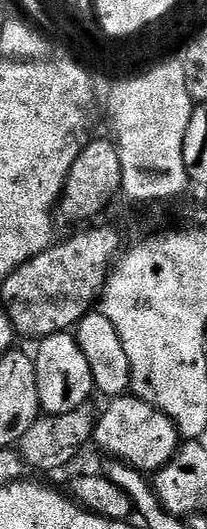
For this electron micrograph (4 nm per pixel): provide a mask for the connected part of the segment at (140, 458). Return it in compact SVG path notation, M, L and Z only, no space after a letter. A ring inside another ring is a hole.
M127 393L113 398L108 408L99 414L93 442L111 460L130 464L137 471L155 473L176 455L182 440L177 427L168 415L162 414L146 401Z

